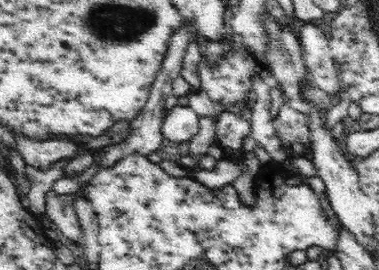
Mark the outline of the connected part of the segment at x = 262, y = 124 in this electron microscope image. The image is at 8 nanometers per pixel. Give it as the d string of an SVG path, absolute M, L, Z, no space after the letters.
M258 74L251 77L251 88L254 95L254 101L250 105L251 137L270 154L274 162L284 163L291 154L276 138L276 130L272 124L274 119L270 114L270 88L264 81L264 77Z

